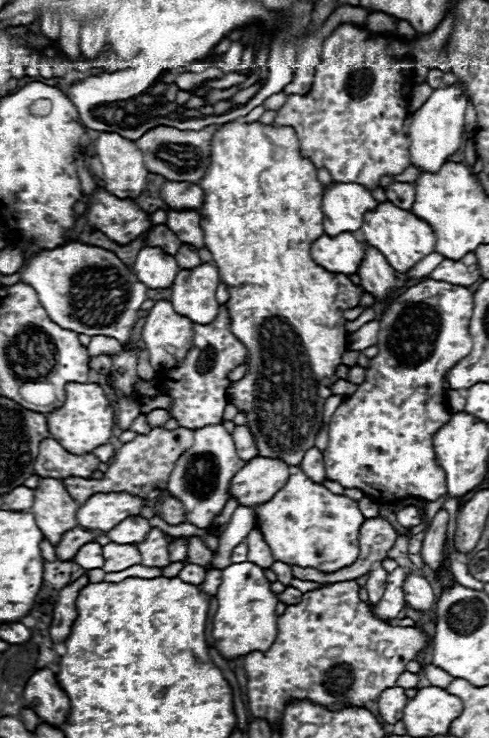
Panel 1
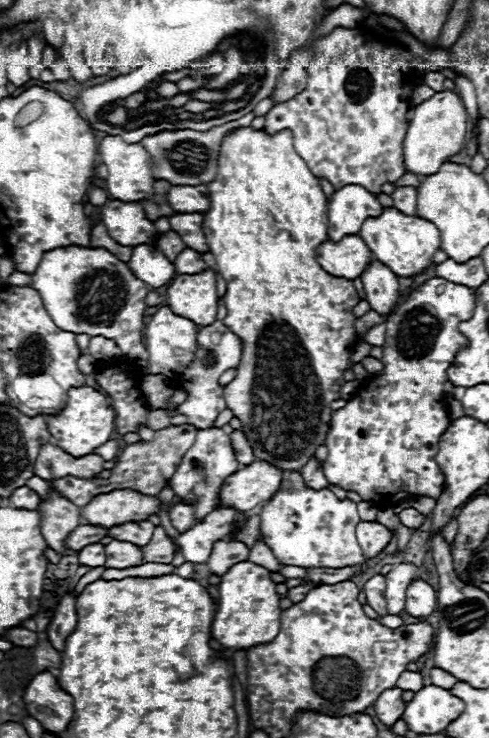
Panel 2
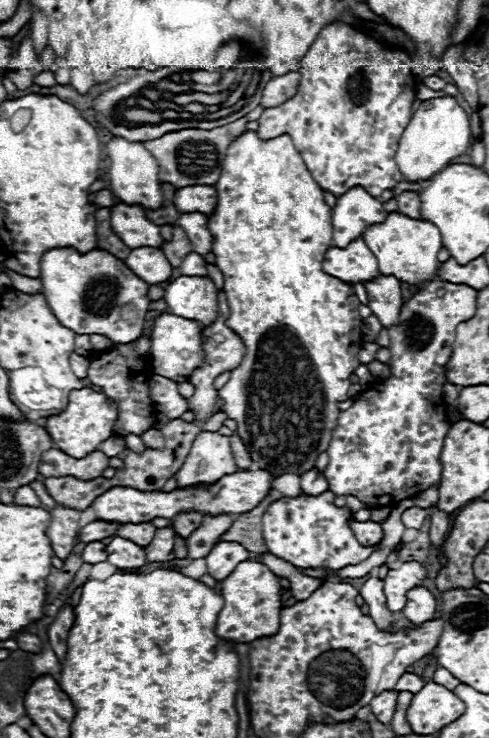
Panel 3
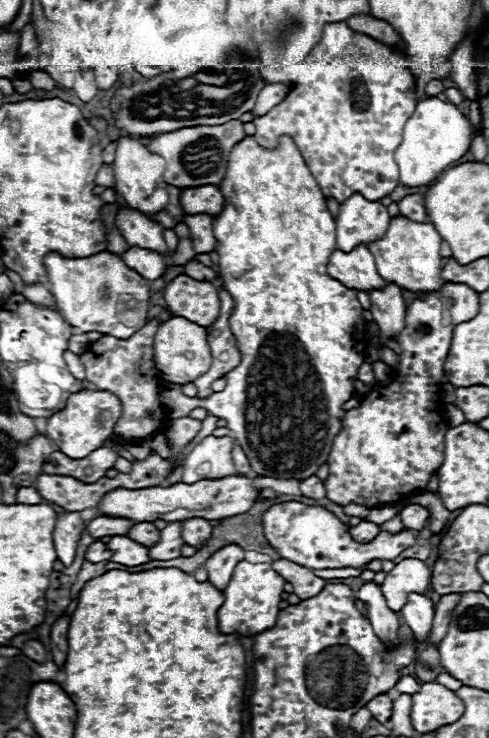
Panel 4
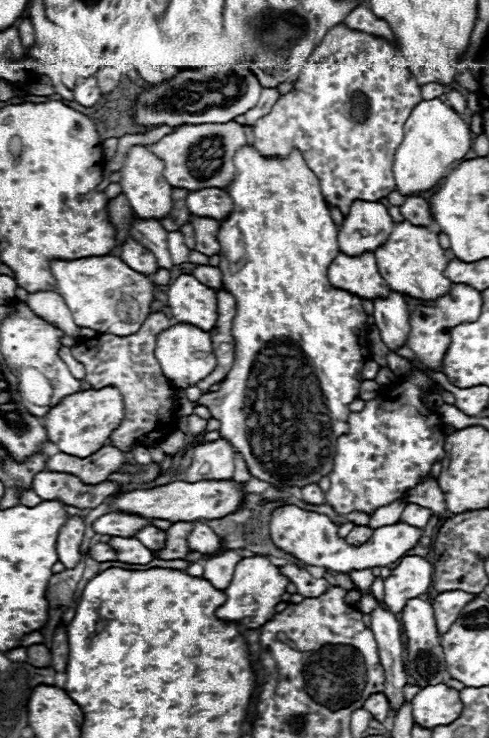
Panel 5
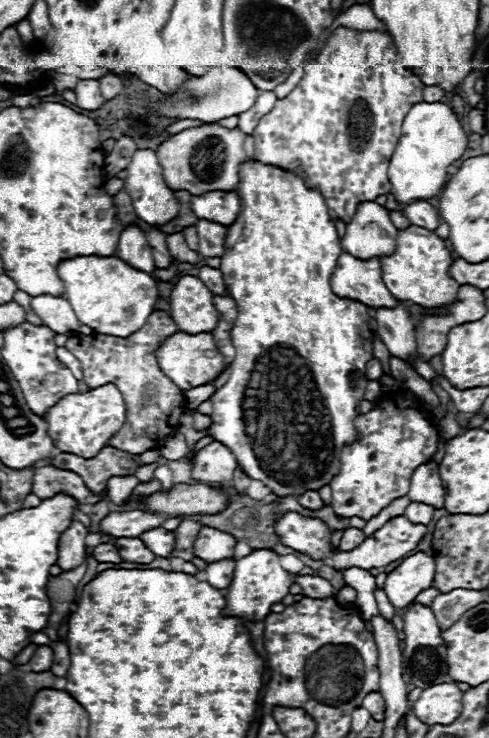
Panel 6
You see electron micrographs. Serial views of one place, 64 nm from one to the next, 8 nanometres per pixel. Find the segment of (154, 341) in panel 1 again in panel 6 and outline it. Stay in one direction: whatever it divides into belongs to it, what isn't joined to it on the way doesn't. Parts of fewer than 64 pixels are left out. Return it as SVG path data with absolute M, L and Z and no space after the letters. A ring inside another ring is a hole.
M174 332L172 336L168 336L164 340L164 344L156 350L156 358L158 364L162 368L162 372L182 390L190 390L196 386L204 386L208 382L212 382L220 370L222 370L222 354L218 354L216 344L212 334L208 332L198 332L198 334L188 334L188 332Z

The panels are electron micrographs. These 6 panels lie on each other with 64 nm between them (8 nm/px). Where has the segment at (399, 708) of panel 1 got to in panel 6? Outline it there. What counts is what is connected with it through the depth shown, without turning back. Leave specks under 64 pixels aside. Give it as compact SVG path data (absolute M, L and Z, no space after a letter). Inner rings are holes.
M374 692L374 694L368 694L362 702L362 708L366 708L374 720L382 720L384 718L384 698L380 692Z

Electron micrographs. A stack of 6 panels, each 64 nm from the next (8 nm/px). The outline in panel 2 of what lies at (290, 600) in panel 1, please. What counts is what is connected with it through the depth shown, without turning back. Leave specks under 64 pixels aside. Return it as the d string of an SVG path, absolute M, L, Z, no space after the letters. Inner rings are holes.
M308 582L306 586L296 586L296 588L290 588L288 592L286 592L286 598L290 598L294 604L296 602L300 602L308 592L310 592L310 588L314 588L316 584L312 584L312 582Z

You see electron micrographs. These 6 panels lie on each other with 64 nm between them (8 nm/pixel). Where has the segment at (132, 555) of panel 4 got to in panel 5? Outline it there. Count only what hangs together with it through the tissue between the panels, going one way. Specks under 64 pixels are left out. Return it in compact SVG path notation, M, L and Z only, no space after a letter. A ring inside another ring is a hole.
M114 536L108 542L114 550L116 550L116 558L118 562L126 562L126 564L148 564L150 560L154 560L154 554L136 538L120 538Z

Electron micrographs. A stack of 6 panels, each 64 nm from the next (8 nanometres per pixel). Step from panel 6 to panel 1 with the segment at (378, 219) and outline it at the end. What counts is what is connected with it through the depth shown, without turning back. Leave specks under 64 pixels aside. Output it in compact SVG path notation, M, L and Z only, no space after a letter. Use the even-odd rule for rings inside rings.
M332 182L328 188L330 190L322 192L322 224L324 232L330 236L360 230L362 214L378 206L378 202L362 184Z

